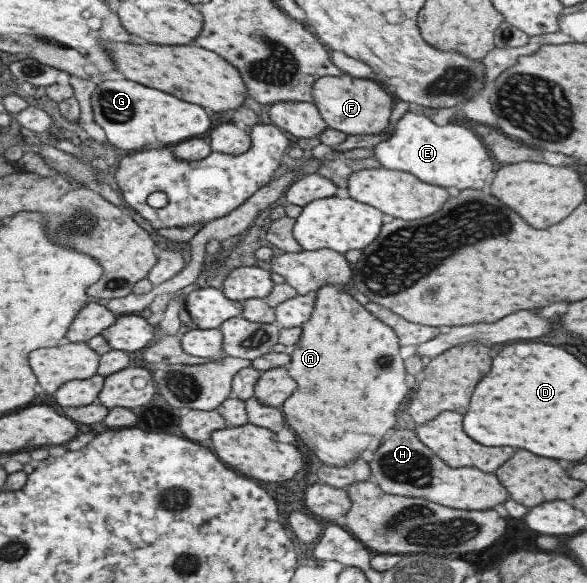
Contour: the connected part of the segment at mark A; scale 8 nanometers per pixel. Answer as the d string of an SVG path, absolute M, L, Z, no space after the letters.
M330 283L316 290L312 313L299 327L301 333L288 349L290 362L286 366L298 386L282 403L282 414L320 462L342 467L360 452L380 446L394 426L392 412L409 390L404 386L395 332Z

